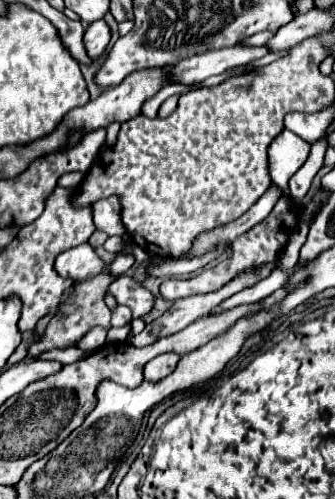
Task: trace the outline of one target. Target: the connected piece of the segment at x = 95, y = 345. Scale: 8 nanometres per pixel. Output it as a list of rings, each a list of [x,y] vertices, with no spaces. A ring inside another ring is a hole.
[[[95,327],[95,331],[89,331],[85,335],[85,339],[81,339],[81,343],[77,347],[83,349],[83,351],[87,351],[87,353],[91,353],[91,351],[95,351],[95,349],[99,349],[99,347],[105,345],[105,335],[107,335],[105,329]]]

